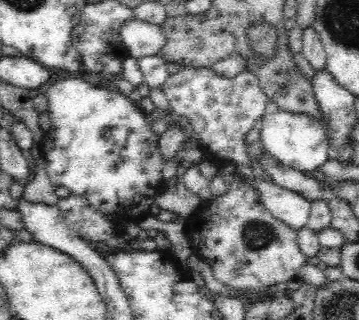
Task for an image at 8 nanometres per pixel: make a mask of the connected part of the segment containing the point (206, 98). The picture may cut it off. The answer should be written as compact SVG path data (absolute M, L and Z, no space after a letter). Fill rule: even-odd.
M181 68L177 74L169 76L161 86L165 92L173 116L185 116L189 132L201 144L199 148L205 152L205 160L215 166L223 160L223 164L245 164L251 166L247 148L243 144L249 130L259 126L259 120L265 116L265 106L269 98L259 86L259 78L255 72L241 72L233 80L221 78L213 74L213 68Z

